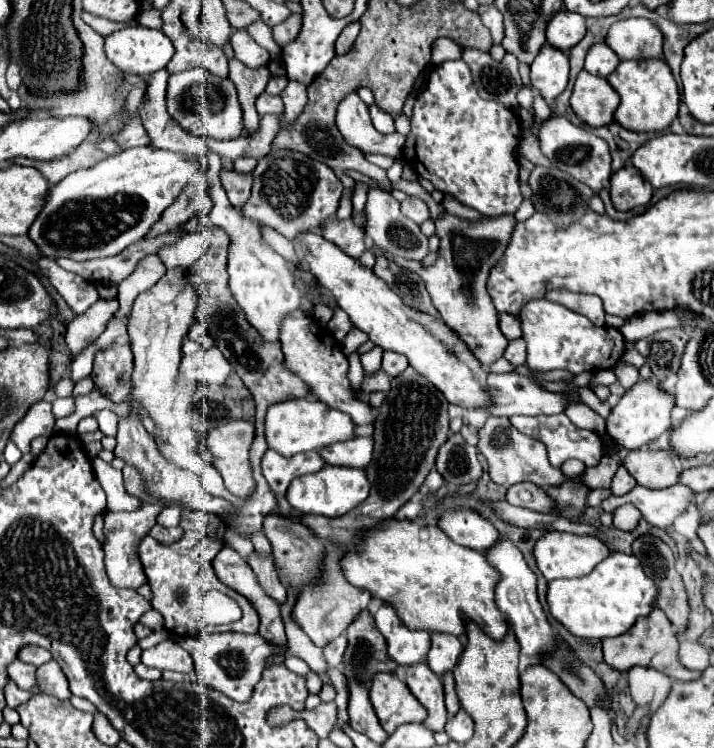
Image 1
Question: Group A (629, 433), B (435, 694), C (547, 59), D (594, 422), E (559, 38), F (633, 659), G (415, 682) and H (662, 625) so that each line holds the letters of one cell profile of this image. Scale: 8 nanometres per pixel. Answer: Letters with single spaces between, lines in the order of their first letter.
A
B G
C
D
E
F H

